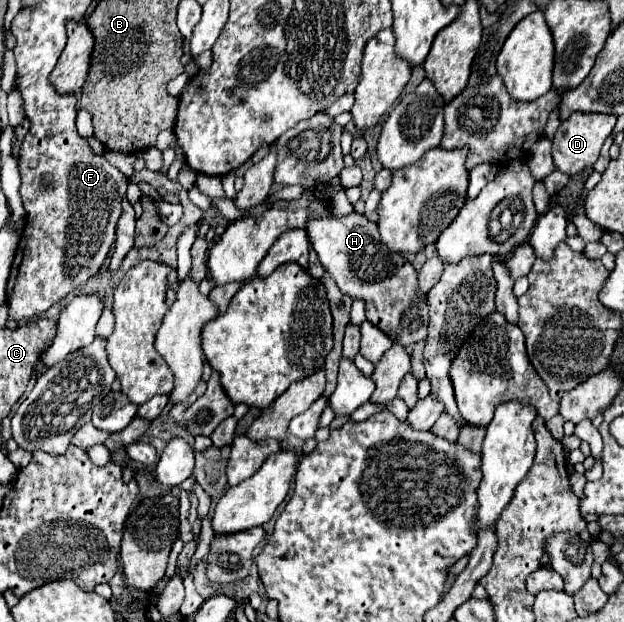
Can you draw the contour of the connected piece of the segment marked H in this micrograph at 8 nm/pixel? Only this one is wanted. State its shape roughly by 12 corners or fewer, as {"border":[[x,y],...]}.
{"border":[[361,213],[309,221],[321,265],[405,347],[427,337],[417,271]]}

